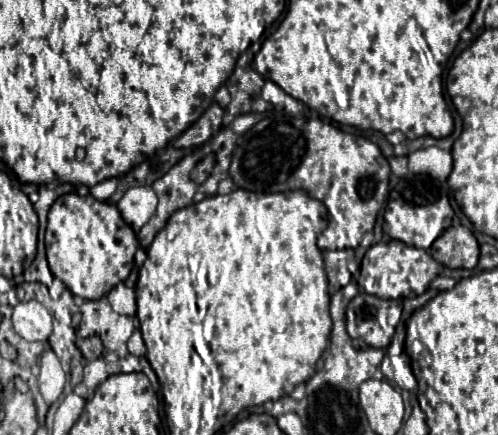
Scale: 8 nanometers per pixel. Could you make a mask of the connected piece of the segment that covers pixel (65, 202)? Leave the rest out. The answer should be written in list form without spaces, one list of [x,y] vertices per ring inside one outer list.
[[[74,192],[60,196],[48,212],[46,228],[46,256],[52,274],[66,284],[66,288],[86,300],[98,300],[106,296],[116,284],[124,282],[134,266],[134,254],[138,250],[138,238],[134,230],[124,222],[116,204],[96,200],[94,196],[78,196]]]

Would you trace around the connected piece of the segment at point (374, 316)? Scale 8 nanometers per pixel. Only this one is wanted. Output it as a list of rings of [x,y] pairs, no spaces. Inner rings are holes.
[[[360,292],[346,308],[346,330],[350,338],[360,338],[368,346],[386,348],[402,315],[399,300],[382,300]]]

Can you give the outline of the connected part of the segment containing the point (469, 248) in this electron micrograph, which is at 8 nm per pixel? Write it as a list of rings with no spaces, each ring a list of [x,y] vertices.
[[[452,226],[444,236],[436,238],[430,248],[430,254],[440,264],[451,268],[472,270],[478,264],[480,246],[474,234],[464,226]]]

